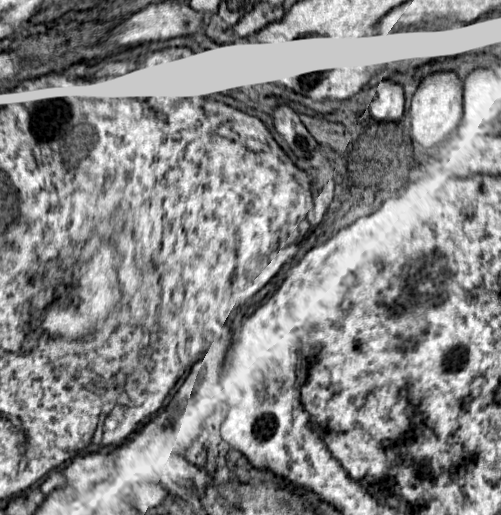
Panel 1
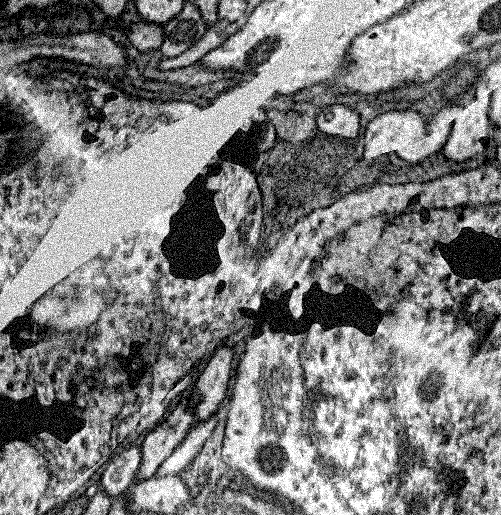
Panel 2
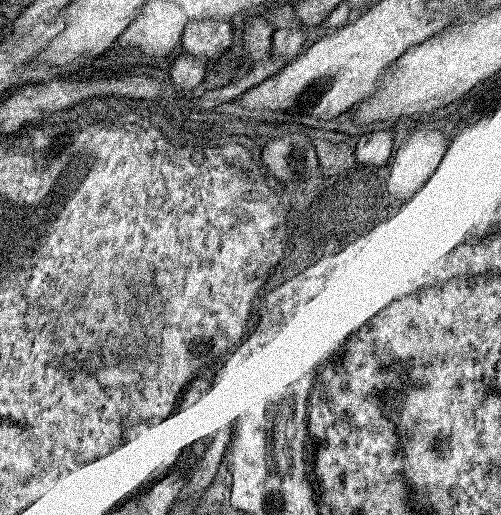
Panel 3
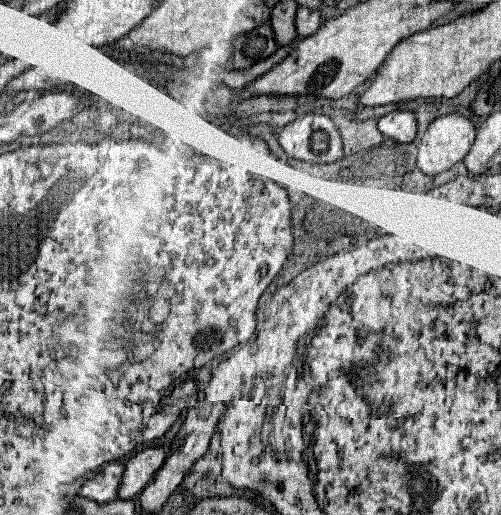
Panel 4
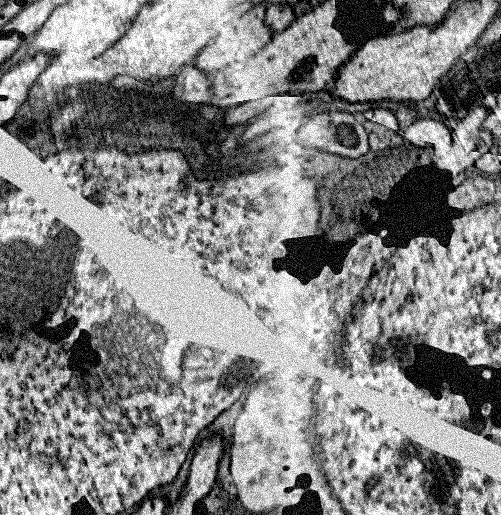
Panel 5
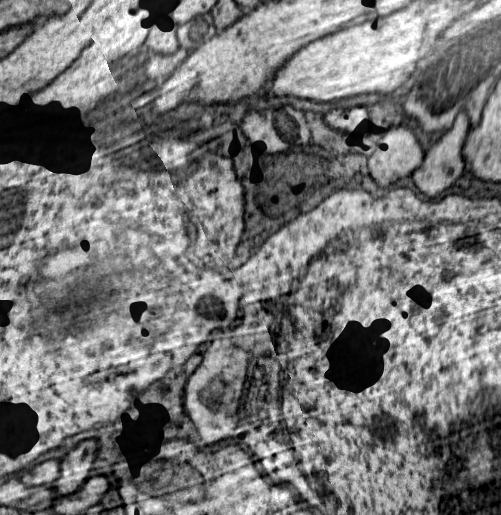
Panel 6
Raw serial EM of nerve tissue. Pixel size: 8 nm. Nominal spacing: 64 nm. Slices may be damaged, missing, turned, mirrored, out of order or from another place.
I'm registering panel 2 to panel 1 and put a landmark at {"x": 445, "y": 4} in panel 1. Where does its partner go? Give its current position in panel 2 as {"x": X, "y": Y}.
{"x": 413, "y": 52}

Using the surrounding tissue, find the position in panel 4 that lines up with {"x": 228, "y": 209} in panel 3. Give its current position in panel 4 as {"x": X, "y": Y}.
{"x": 244, "y": 205}

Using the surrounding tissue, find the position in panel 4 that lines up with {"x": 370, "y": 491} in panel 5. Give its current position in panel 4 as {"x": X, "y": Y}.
{"x": 353, "y": 500}

